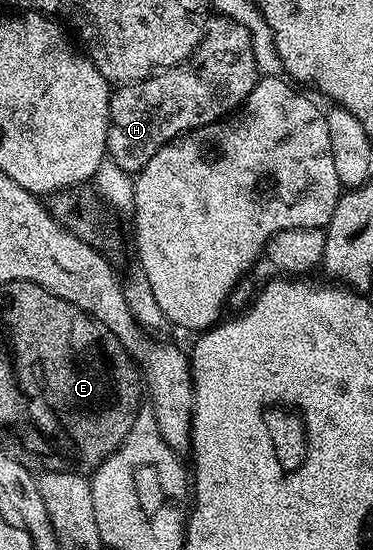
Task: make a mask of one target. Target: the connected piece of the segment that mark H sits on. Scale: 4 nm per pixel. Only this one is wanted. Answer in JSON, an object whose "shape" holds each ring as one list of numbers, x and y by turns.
{"shape":[[208,17,207,24,203,27,203,38,191,57,181,64,171,66,168,70,160,70,152,74,150,78,120,85,112,93,106,157,115,162,117,168,121,168,125,173,132,176,139,174,149,160,157,155,158,150,168,142,187,134,190,130,218,122,219,119,226,118,237,111,253,92,260,77,257,60,253,56,250,32,240,22,234,22,232,18]]}

